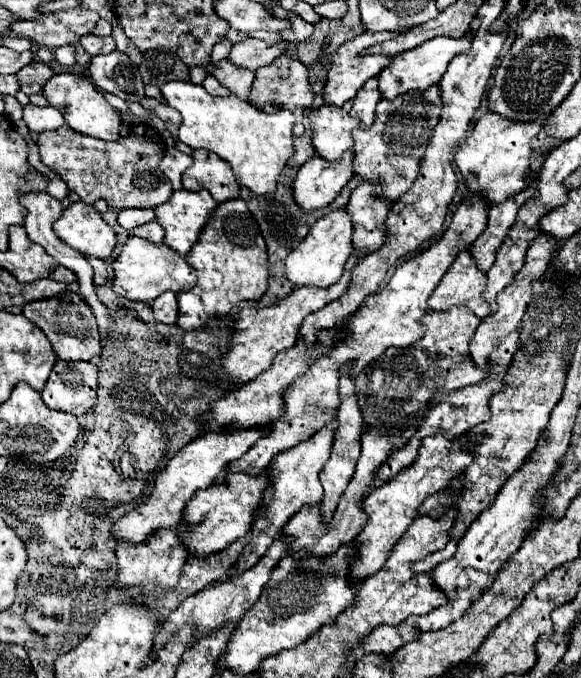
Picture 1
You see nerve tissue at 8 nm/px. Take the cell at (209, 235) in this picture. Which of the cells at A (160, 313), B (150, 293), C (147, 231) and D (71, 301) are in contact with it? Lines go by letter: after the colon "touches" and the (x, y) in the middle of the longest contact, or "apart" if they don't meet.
A: touches (177, 308)
B: touches (195, 274)
C: apart
D: apart

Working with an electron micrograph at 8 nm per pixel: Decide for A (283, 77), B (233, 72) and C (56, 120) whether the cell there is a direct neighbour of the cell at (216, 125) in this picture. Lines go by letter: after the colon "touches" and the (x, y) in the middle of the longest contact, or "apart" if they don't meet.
A: touches (273, 111)
B: touches (238, 96)
C: apart

